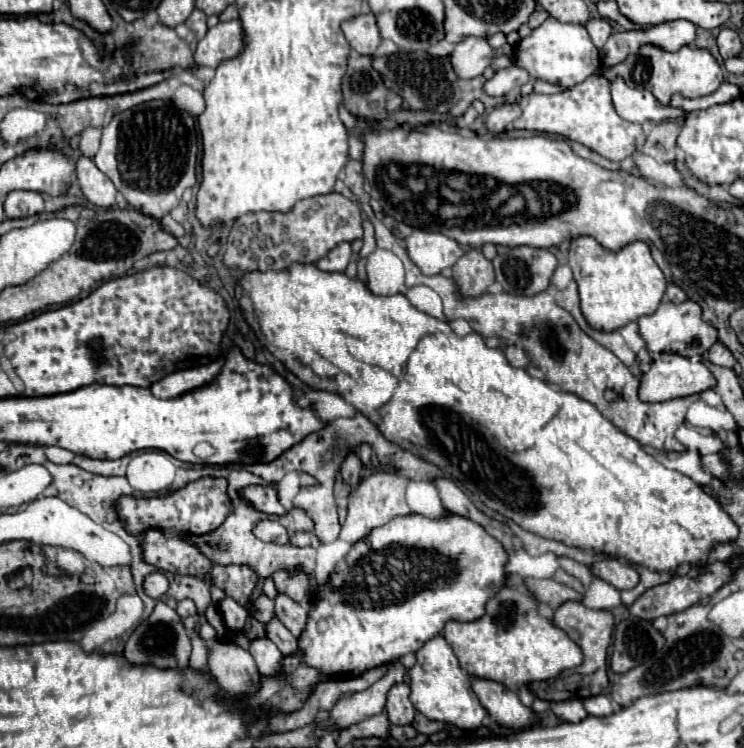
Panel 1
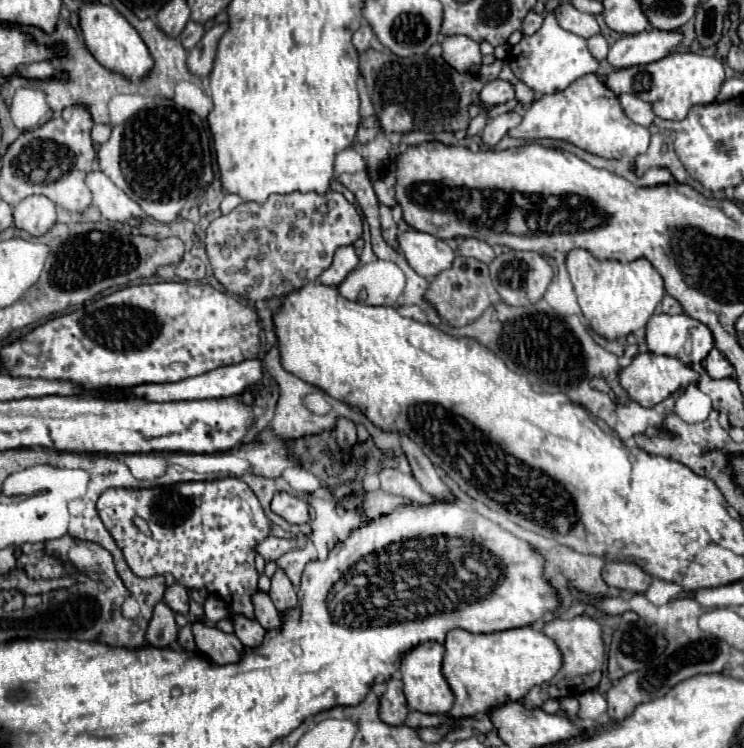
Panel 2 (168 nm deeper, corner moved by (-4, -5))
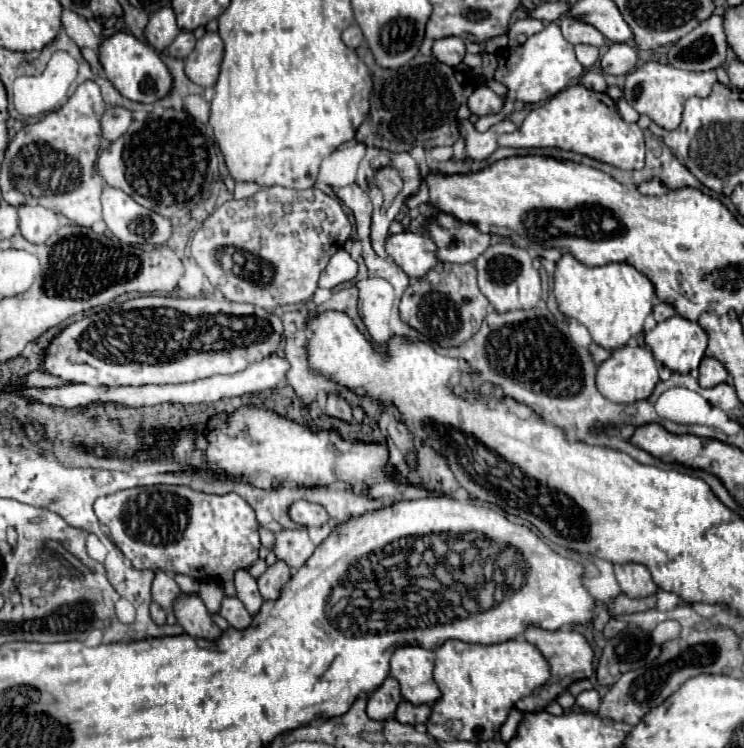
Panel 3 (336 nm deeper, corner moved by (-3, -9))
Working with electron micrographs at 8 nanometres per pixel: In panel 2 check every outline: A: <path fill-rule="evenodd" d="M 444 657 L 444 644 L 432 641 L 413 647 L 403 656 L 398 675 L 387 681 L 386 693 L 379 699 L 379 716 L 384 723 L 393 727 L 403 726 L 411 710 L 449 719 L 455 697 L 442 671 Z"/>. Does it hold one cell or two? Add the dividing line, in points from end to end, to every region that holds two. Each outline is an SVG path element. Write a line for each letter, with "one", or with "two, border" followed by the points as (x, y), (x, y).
A: two, border (398, 675), (402, 682), (405, 700), (411, 709)

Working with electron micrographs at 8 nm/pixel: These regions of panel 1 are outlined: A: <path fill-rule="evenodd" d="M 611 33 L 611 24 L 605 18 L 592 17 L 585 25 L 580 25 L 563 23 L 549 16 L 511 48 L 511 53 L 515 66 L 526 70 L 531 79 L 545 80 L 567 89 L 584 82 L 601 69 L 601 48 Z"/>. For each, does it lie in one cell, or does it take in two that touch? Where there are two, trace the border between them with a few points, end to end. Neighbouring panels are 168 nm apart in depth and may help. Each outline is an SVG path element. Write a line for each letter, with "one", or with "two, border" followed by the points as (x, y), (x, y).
A: two, border (585, 25), (591, 42), (600, 51)

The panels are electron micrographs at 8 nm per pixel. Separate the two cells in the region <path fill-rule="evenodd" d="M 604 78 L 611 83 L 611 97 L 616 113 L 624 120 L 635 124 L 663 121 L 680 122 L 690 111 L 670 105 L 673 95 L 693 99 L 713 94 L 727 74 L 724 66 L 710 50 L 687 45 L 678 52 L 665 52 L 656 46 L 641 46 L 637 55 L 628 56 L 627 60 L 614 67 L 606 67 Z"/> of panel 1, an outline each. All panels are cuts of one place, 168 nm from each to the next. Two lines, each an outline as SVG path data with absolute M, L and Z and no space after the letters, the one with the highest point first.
M694 44L684 46L678 52L665 52L656 46L641 46L637 55L628 56L627 60L614 67L606 67L603 75L610 83L622 78L630 88L649 90L663 104L669 104L673 95L688 99L708 96L727 79L722 62L710 50Z
M622 78L612 81L610 89L616 113L628 122L680 122L690 114L690 111L672 106L670 103L659 102L649 90L628 87Z

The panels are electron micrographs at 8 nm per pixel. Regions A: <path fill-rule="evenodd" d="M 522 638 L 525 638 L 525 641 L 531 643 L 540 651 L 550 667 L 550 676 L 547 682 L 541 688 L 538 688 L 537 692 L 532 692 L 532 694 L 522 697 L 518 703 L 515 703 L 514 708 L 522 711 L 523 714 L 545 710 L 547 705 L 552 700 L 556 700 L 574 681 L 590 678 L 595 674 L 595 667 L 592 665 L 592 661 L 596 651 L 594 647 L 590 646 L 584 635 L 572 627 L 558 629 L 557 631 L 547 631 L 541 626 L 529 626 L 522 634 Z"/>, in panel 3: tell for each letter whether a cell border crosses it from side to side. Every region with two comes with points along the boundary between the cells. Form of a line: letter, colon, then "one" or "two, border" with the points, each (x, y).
A: one

